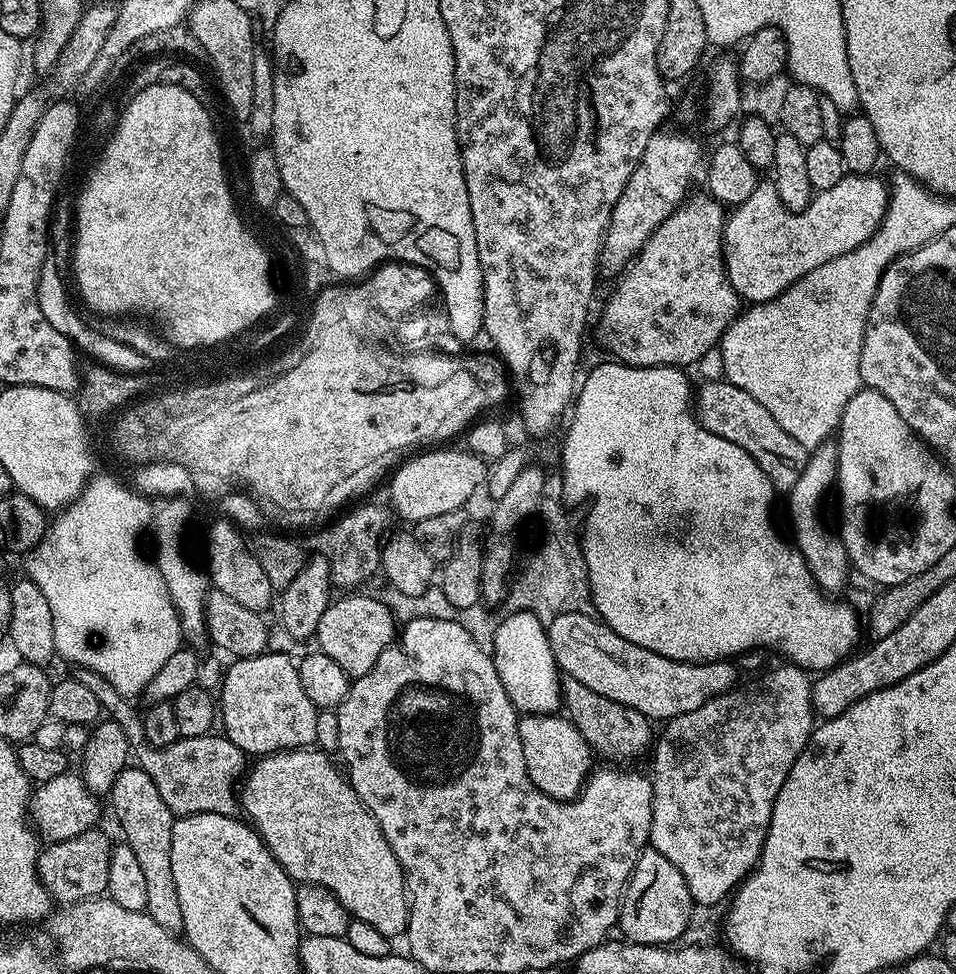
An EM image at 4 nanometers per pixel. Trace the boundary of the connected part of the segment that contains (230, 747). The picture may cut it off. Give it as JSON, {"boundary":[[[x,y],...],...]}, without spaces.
{"boundary":[[[76,668],[73,679],[81,682],[93,691],[103,711],[109,719],[118,722],[118,726],[126,735],[129,751],[140,767],[154,779],[154,786],[162,797],[162,802],[170,807],[173,817],[193,816],[200,813],[218,813],[223,816],[233,816],[238,810],[237,786],[245,773],[248,758],[240,748],[234,746],[228,737],[211,732],[195,738],[180,737],[170,746],[154,747],[145,737],[145,728],[141,713],[131,705],[127,697],[123,696],[89,668]]]}

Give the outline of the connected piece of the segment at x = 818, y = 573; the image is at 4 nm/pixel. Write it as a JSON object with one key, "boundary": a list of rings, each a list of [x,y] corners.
{"boundary":[[[825,442],[809,455],[798,482],[794,482],[794,486],[787,493],[788,516],[792,519],[792,532],[796,535],[794,543],[806,558],[816,583],[828,594],[842,591],[848,580],[848,572],[850,573],[850,561],[843,540],[833,529],[831,532],[820,517],[820,503],[823,502],[828,487],[831,484],[833,487],[836,483],[836,444]]]}

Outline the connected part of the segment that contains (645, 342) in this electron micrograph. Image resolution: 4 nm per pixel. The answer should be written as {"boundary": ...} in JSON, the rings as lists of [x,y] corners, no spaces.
{"boundary":[[[707,194],[695,196],[689,195],[680,207],[674,210],[674,214],[670,214],[670,218],[666,218],[666,222],[662,222],[652,234],[650,234],[647,242],[640,247],[636,254],[635,260],[624,269],[620,280],[616,284],[616,289],[608,296],[608,302],[604,309],[600,312],[600,337],[599,343],[610,344],[620,356],[624,356],[625,363],[631,360],[631,365],[636,368],[678,368],[683,369],[684,364],[699,365],[701,358],[711,348],[717,347],[722,338],[722,334],[731,326],[732,321],[736,319],[742,308],[741,296],[735,292],[734,286],[731,285],[727,276],[727,267],[724,264],[724,224],[726,219],[725,205],[714,197]]]}

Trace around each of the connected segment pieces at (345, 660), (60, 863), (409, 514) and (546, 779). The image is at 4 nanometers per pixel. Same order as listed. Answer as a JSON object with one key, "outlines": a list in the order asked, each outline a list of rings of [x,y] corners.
{"outlines":[[[[344,594],[341,600],[340,597],[333,599],[326,614],[322,614],[314,637],[315,643],[320,643],[317,644],[319,651],[324,652],[326,658],[334,658],[349,678],[365,676],[372,671],[374,662],[378,662],[378,654],[382,654],[398,635],[398,623],[382,601],[356,595],[360,594]]],[[[99,827],[91,828],[86,830],[86,834],[78,834],[78,838],[66,838],[39,849],[36,872],[57,905],[67,906],[77,904],[79,900],[95,900],[107,893],[114,844],[108,841],[106,833],[100,831]]],[[[450,446],[437,447],[440,448],[437,452],[421,451],[416,454],[421,456],[416,456],[413,460],[405,459],[391,473],[393,476],[390,508],[395,515],[397,512],[402,519],[415,522],[422,518],[434,518],[434,514],[450,514],[450,510],[464,508],[467,500],[475,494],[476,487],[485,483],[485,461],[463,447],[446,447]]],[[[564,714],[519,717],[518,738],[522,738],[522,754],[526,758],[529,778],[546,794],[555,800],[575,800],[584,791],[584,784],[593,771],[594,753],[582,734]]]]}

